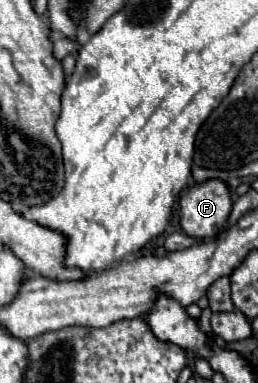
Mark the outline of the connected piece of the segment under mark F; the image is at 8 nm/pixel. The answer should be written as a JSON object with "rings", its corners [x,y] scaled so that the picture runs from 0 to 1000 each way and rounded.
{"rings":[[[857,467],[756,478],[702,520],[702,593],[725,614],[802,624],[872,593],[895,556],[888,488]]]}

